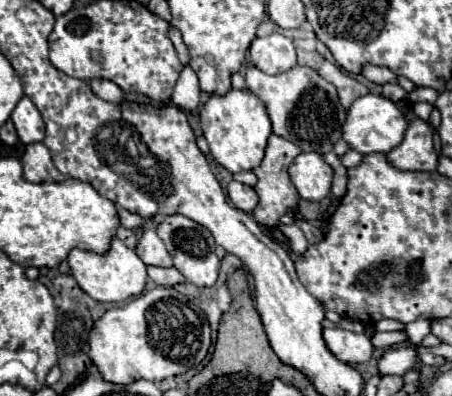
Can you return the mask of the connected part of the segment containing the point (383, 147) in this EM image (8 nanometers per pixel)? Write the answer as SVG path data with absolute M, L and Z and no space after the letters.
M365 95L353 103L353 107L347 111L347 121L345 121L345 131L343 139L351 145L351 149L369 155L369 153L389 153L393 147L401 143L405 137L407 129L407 119L403 111L387 97L383 95Z

